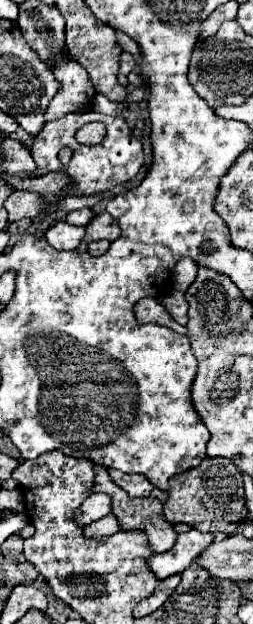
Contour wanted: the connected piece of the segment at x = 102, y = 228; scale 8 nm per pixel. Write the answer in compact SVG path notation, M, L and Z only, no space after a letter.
M102 212L102 214L96 214L96 220L92 220L92 224L88 224L88 234L84 238L84 244L80 244L80 252L86 250L86 246L92 242L92 240L116 240L120 236L120 228L116 224L116 220L108 214L108 212Z

